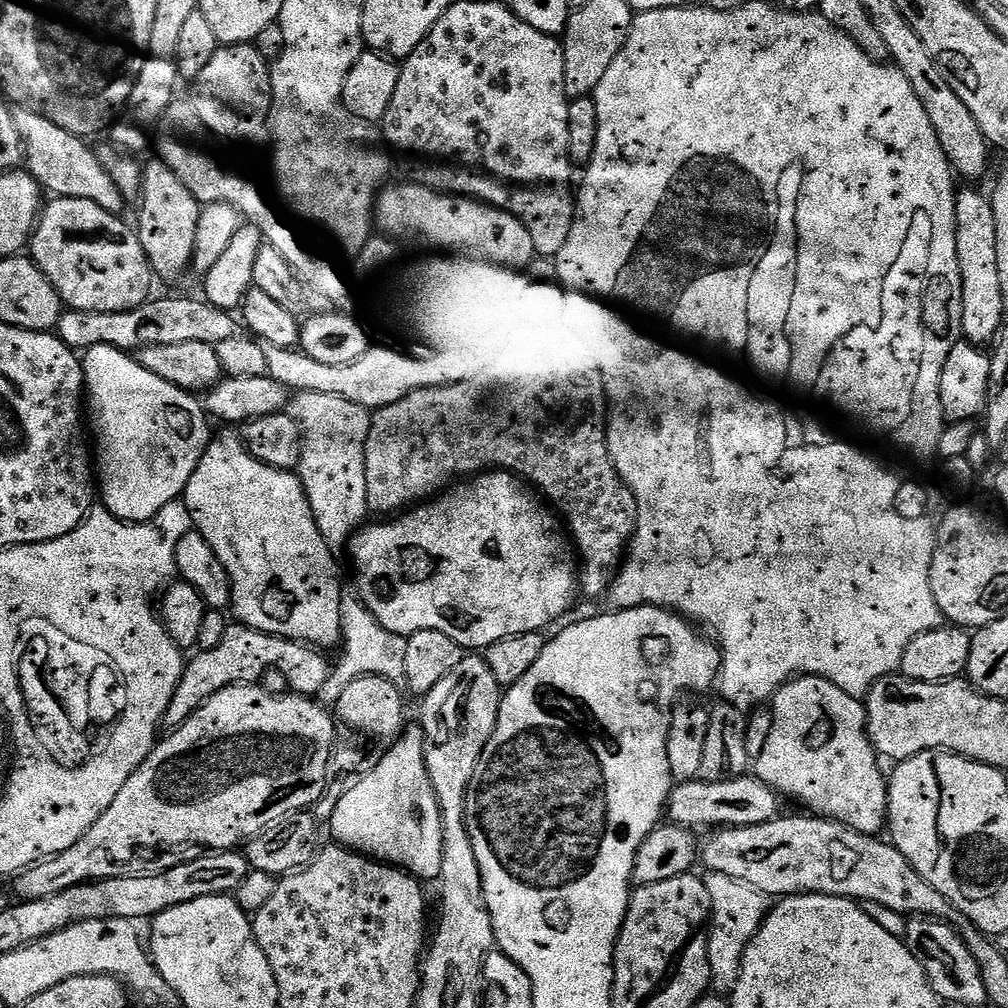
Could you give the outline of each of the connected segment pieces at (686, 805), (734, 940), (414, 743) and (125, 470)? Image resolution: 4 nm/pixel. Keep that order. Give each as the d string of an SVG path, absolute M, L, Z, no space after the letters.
M745 774L726 782L706 782L697 778L685 780L673 787L666 805L666 816L671 823L689 830L756 828L775 821L772 819L779 814L780 803L781 797L752 774Z
M708 872L703 877L704 885L709 894L708 906L710 909L710 924L708 933L708 961L712 971L712 988L717 993L728 994L736 987L738 974L740 973L740 959L754 934L762 926L764 917L767 916L770 907L769 897L759 892L754 886L750 886L741 880L735 880L726 875L725 872Z
M401 735L391 741L392 749L381 758L353 788L348 788L336 802L330 821L332 836L337 845L359 852L373 860L391 864L417 878L433 875L440 867L440 807L432 795L424 769L424 745L419 735Z
M97 346L97 348L87 349L88 356L82 360L82 384L86 389L86 424L92 427L92 444L96 447L96 480L100 483L100 492L98 488L98 500L105 512L120 521L121 524L145 524L147 520L153 520L158 514L158 510L162 510L162 506L167 504L175 504L183 497L186 486L190 482L190 478L194 474L194 470L200 465L200 457L202 455L202 444L196 441L196 428L192 425L192 420L180 408L175 408L172 404L167 404L162 397L156 392L151 392L142 381L136 377L136 372L132 369L132 364L127 355L117 352L115 348L107 348L106 346Z

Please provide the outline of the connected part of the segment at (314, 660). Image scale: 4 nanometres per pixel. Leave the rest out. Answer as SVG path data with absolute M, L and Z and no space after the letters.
M239 622L227 628L222 642L218 642L214 650L197 651L195 655L193 660L191 657L185 663L182 678L170 698L168 712L162 721L165 729L171 730L186 722L214 694L237 684L255 685L269 670L282 674L288 692L297 696L316 698L320 691L328 688L330 660L328 664L324 657L327 655L311 646L295 640L283 640L281 636L271 636Z

